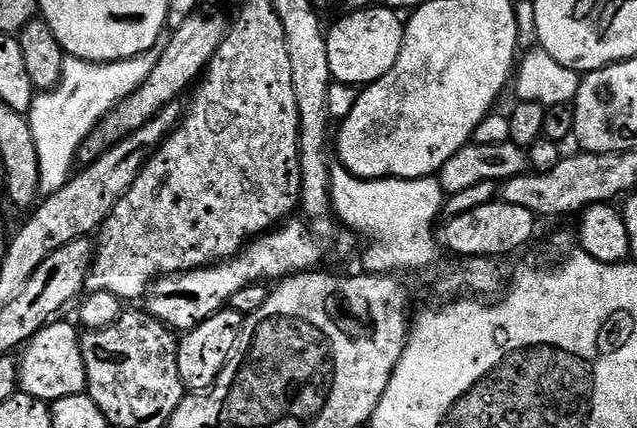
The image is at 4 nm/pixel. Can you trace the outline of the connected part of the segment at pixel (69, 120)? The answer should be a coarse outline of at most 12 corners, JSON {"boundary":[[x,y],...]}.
{"boundary":[[172,32],[129,61],[66,56],[27,114],[42,194],[102,117],[147,83]]}

